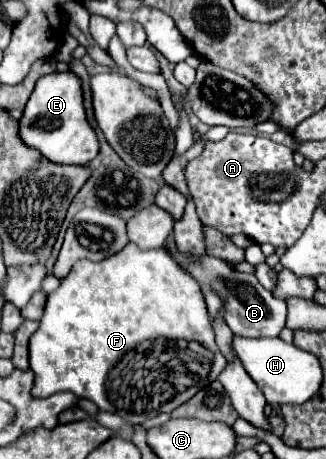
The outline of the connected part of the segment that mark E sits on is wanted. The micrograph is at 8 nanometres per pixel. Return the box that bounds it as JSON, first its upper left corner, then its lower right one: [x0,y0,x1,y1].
[20,72,98,166]

